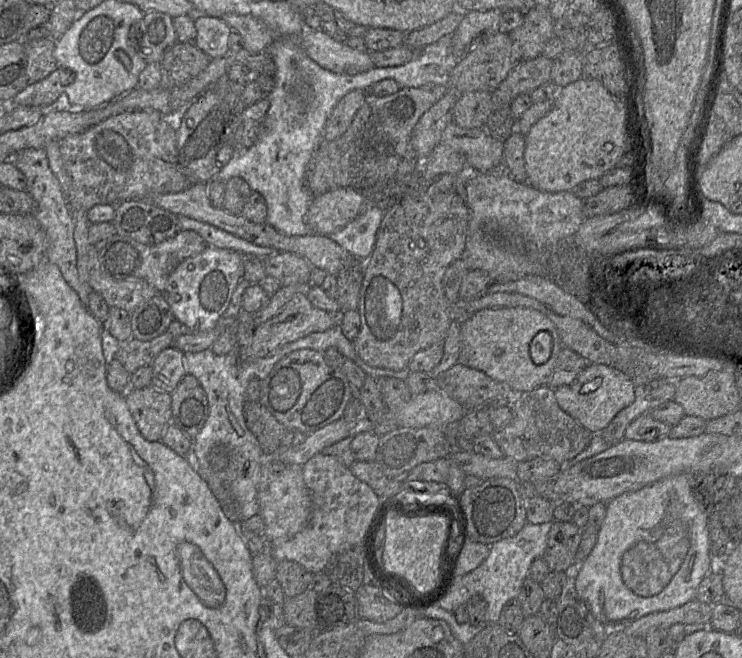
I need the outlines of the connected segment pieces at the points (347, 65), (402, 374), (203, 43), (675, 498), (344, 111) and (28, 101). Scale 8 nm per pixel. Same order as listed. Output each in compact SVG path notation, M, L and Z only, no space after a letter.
M305 29L297 42L313 61L333 73L354 75L374 67L369 51L353 49L321 29Z
M339 325L323 332L311 333L283 345L272 355L254 360L241 361L238 357L238 347L225 355L217 355L211 348L200 352L184 353L186 373L197 378L208 398L208 418L193 439L191 453L186 457L194 470L206 481L220 502L225 515L233 523L245 521L259 514L258 487L260 473L266 459L266 454L262 451L257 439L247 428L243 415L245 393L249 382L253 379L264 380L274 365L293 351L312 349L324 353L330 347L337 348L345 359L354 361L366 375L374 378L393 377L406 381L410 373L408 368L393 371L372 367L363 362L353 342L343 335Z
M194 14L197 36L195 46L210 59L223 58L230 53L229 36L232 29L221 19Z
M677 474L644 486L638 490L623 493L606 504L606 514L598 530L596 545L586 560L575 570L575 587L579 597L585 601L592 615L609 629L621 629L627 625L652 613L668 611L695 599L701 581L712 570L712 556L710 553L708 516L700 507L693 495L693 475Z
M354 90L338 102L326 121L324 140L335 141L346 132L356 113L364 104L366 97L367 92Z
M58 67L45 79L29 84L8 104L11 106L56 108L63 102L65 87L73 80L72 72Z

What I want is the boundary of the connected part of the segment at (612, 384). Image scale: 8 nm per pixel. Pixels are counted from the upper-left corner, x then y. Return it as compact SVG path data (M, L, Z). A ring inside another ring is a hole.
M589 364L570 384L555 388L560 408L592 434L599 434L614 417L635 400L634 381L620 370L604 364Z

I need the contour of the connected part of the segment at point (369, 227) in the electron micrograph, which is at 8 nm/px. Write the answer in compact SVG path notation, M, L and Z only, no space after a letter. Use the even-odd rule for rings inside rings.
M386 203L379 207L373 206L328 237L351 256L365 263L373 251L378 229L387 211Z

